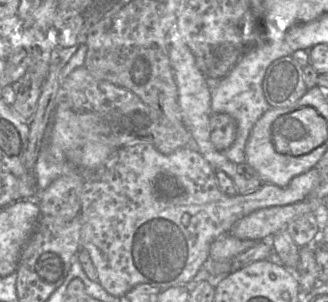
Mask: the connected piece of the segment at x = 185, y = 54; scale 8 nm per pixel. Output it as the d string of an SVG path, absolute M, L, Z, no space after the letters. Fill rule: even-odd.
M173 25L168 33L168 55L178 90L181 121L192 135L193 147L203 155L215 171L223 171L233 178L237 175L238 164L227 159L222 152L214 147L210 140L209 121L213 114L211 112L210 82L197 67L195 56L179 34L176 25Z

